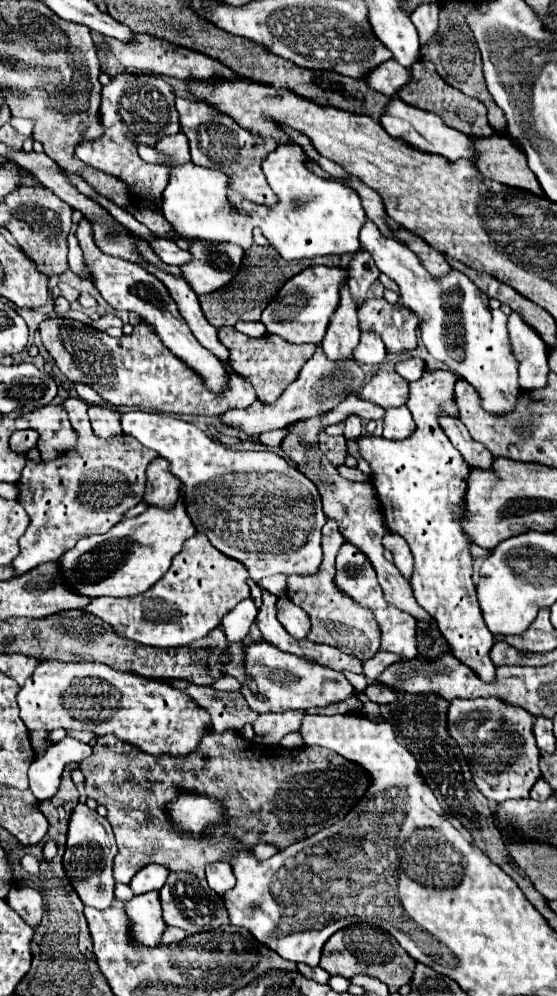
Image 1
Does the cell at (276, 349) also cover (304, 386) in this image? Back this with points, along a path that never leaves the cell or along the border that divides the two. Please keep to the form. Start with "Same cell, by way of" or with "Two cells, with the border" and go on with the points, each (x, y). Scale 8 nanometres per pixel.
Two cells, with the border (279, 398), (279, 395), (282, 395), (283, 391), (292, 382), (296, 381), (296, 378), (299, 378), (302, 366), (309, 361), (314, 353)

